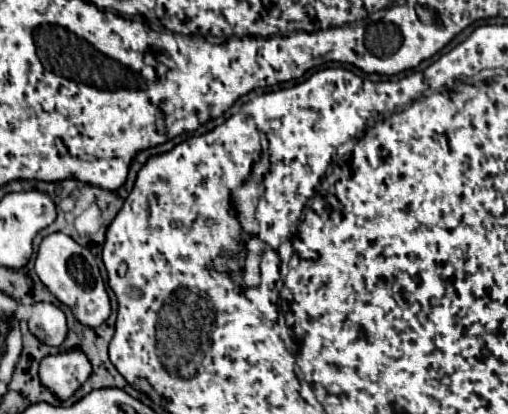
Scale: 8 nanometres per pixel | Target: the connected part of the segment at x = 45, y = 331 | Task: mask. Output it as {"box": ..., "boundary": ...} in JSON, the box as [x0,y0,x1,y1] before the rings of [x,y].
{"box":[29,302,67,346],"boundary":[[[51,302],[33,304],[29,332],[49,346],[61,346],[67,336],[67,322],[63,310]]]}

